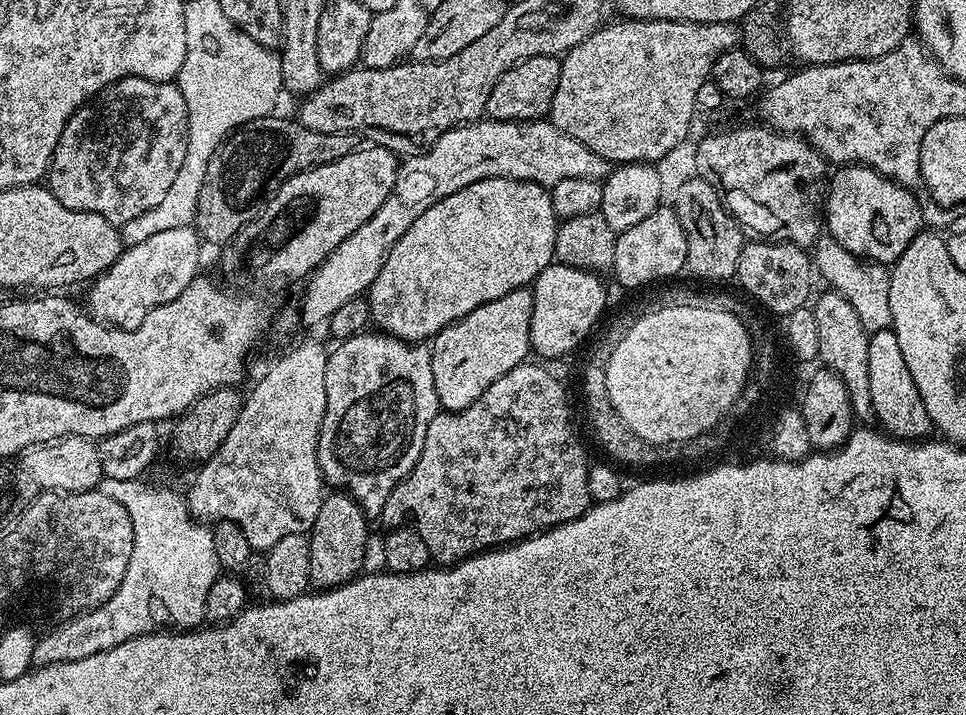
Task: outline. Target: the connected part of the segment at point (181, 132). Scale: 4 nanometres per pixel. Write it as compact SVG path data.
M127 76L109 84L66 122L48 167L46 187L62 206L98 214L119 226L130 222L130 218L138 218L138 214L146 214L146 210L158 206L158 202L166 198L182 166L182 158L186 158L187 141L188 111L180 85L166 80Z

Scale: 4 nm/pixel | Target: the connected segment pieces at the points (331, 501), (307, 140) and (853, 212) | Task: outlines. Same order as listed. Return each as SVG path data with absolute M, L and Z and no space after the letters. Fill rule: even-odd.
M332 490L327 493L318 510L318 518L314 518L314 526L307 533L310 546L310 584L313 589L327 590L348 584L361 575L366 568L366 542L370 535L369 517L360 509L360 503L343 490Z
M280 114L263 116L257 120L251 120L249 124L243 124L221 144L210 158L210 166L206 166L206 179L203 180L202 190L198 194L194 221L194 227L199 232L201 241L205 245L227 245L255 216L259 216L266 203L266 198L272 197L290 177L296 176L299 172L334 162L346 154L355 152L357 147L357 137L351 132L310 130L302 126L299 119L283 120Z
M844 166L840 172L831 177L826 193L826 232L834 237L850 254L863 256L866 260L873 260L875 264L891 266L896 259L910 246L915 236L920 235L924 224L924 215L910 190L901 184L896 184L890 178L878 174L873 168L863 166Z

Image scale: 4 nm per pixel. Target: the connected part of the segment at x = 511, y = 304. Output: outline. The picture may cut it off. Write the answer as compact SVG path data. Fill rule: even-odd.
M531 287L510 290L502 298L494 298L494 302L486 302L478 306L478 310L470 310L458 322L446 326L432 337L432 369L434 370L434 390L438 394L438 402L445 412L461 412L466 410L502 374L514 370L514 366L525 363L529 359L532 343L530 342L530 316L534 298Z

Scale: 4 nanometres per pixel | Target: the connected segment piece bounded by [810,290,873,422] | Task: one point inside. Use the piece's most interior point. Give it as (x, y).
(843, 347)

